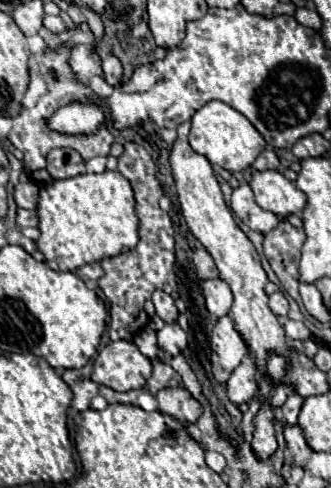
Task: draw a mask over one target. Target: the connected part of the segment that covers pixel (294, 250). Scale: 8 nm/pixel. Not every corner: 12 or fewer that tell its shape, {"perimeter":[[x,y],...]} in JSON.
{"perimeter":[[281,218],[265,234],[267,256],[283,290],[299,304],[299,256],[305,232]]}

